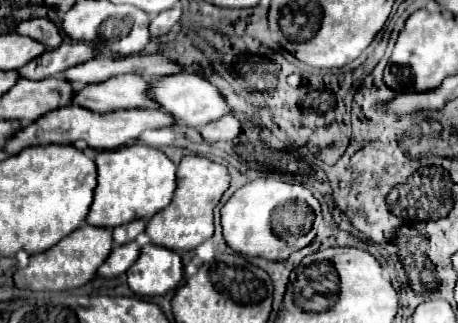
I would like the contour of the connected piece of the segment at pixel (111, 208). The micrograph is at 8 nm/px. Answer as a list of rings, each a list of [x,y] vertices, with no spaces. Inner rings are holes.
[[[126,145],[122,149],[100,151],[94,161],[98,169],[98,185],[94,189],[94,201],[86,223],[112,229],[134,219],[150,219],[150,213],[158,213],[172,201],[176,189],[176,165],[162,151],[146,145]]]

